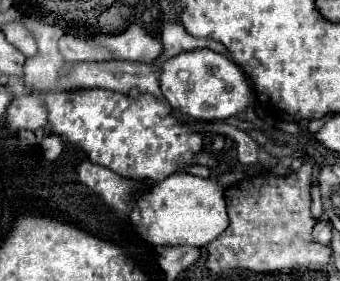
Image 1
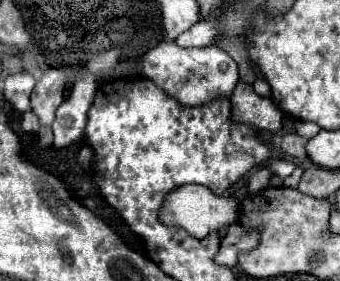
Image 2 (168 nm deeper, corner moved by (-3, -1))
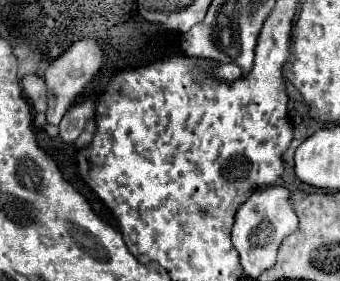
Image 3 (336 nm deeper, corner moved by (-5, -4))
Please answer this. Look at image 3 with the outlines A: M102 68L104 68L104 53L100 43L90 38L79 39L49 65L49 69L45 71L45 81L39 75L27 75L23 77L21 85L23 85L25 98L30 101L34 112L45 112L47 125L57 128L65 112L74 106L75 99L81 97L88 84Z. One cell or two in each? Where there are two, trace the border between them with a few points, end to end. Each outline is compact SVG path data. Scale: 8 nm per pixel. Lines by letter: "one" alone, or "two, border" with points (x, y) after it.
A: two, border (45, 81), (44, 83), (47, 87), (46, 112)

